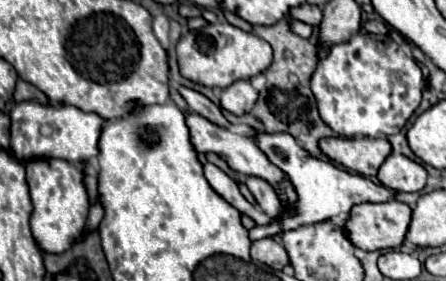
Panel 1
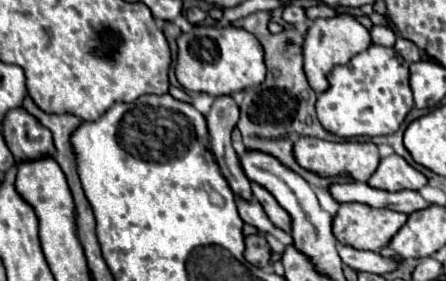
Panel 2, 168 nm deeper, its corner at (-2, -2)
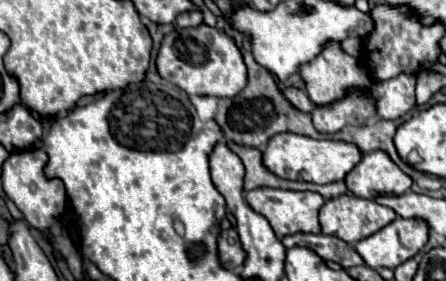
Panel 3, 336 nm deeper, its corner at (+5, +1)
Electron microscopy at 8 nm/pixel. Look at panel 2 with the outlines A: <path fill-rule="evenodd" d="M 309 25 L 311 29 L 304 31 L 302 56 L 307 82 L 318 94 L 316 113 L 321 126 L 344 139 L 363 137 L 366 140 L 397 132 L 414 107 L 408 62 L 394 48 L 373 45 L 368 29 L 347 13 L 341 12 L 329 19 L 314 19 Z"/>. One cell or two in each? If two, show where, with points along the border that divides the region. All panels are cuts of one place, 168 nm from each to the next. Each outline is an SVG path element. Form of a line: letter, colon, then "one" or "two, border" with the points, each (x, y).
A: two, border (371, 44), (345, 64), (337, 65), (327, 76), (327, 89), (318, 94)

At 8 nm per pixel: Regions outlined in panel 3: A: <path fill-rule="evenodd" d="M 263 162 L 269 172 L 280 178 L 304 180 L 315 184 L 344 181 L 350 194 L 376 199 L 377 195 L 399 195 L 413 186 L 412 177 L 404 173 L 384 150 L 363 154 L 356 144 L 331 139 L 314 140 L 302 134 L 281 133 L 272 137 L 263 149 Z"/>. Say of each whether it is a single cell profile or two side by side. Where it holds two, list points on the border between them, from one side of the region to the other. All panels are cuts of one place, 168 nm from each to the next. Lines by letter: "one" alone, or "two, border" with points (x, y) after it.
A: two, border (363, 154), (352, 168), (342, 180)

